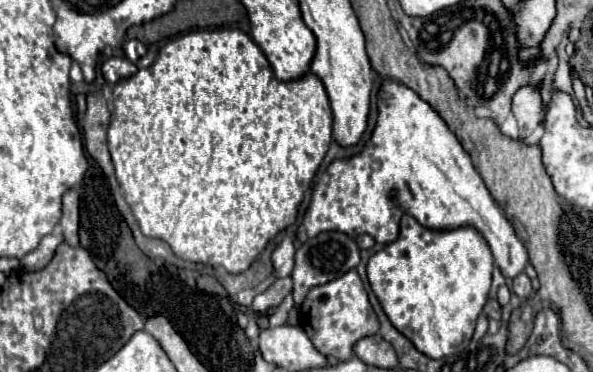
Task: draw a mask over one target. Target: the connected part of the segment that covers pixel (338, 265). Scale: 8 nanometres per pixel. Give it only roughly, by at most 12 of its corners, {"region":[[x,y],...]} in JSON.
{"region":[[320,233],[296,249],[294,303],[360,263],[356,241]]}

